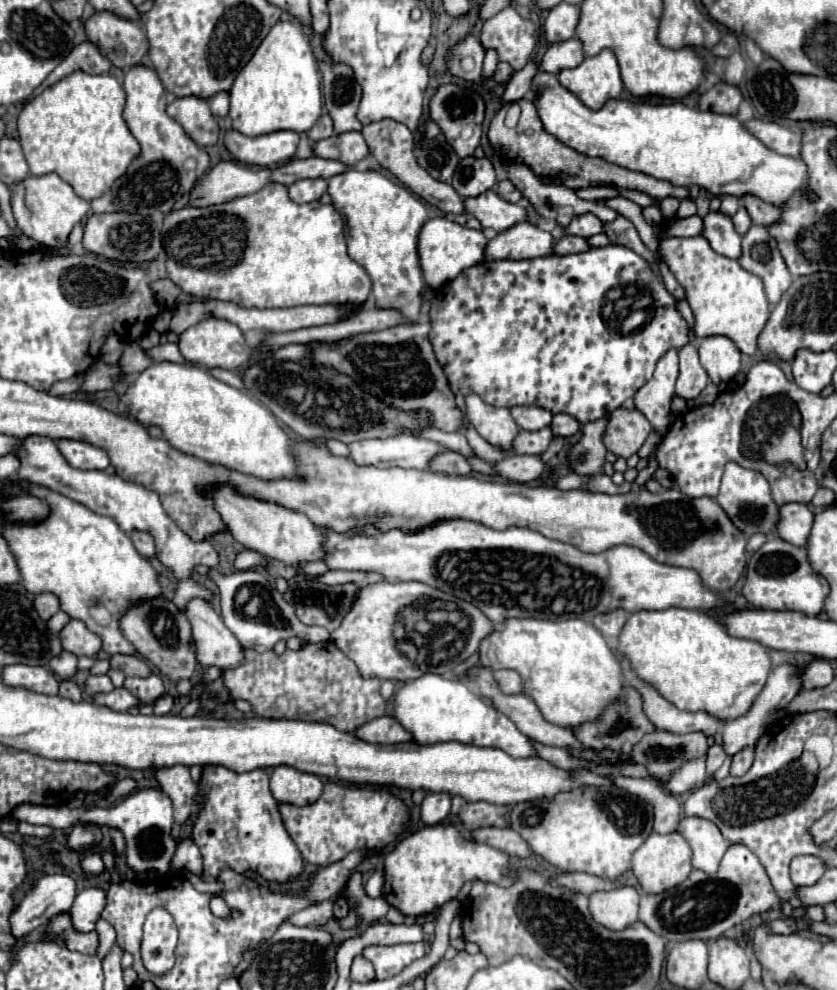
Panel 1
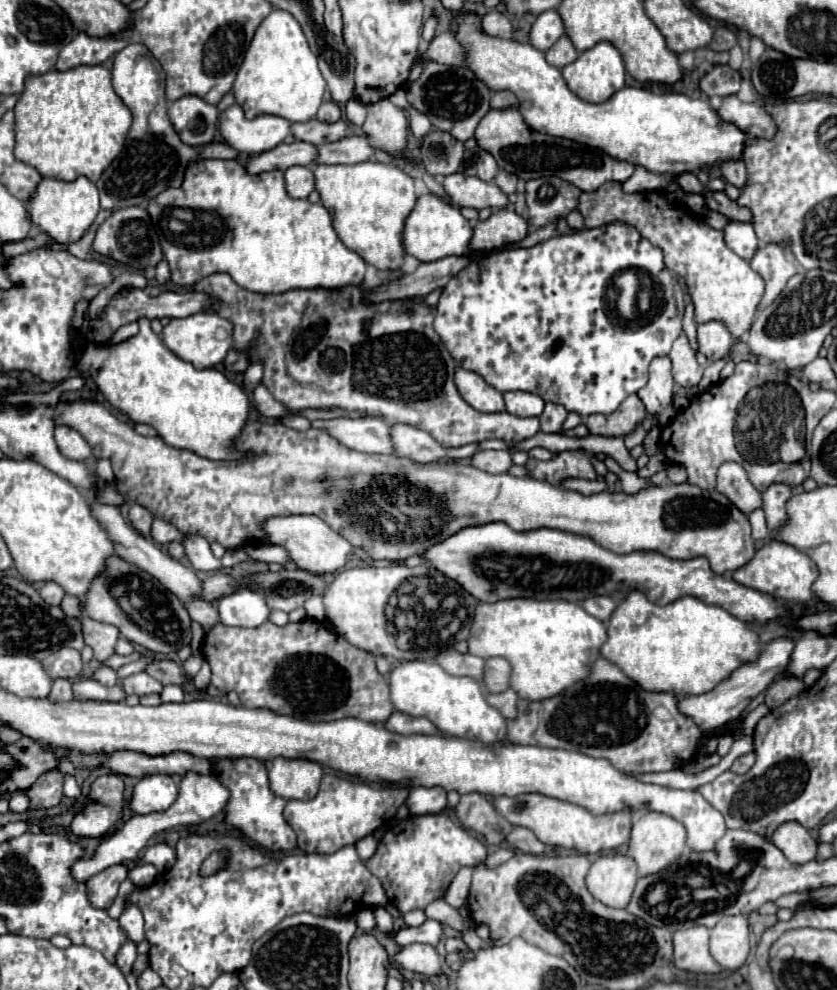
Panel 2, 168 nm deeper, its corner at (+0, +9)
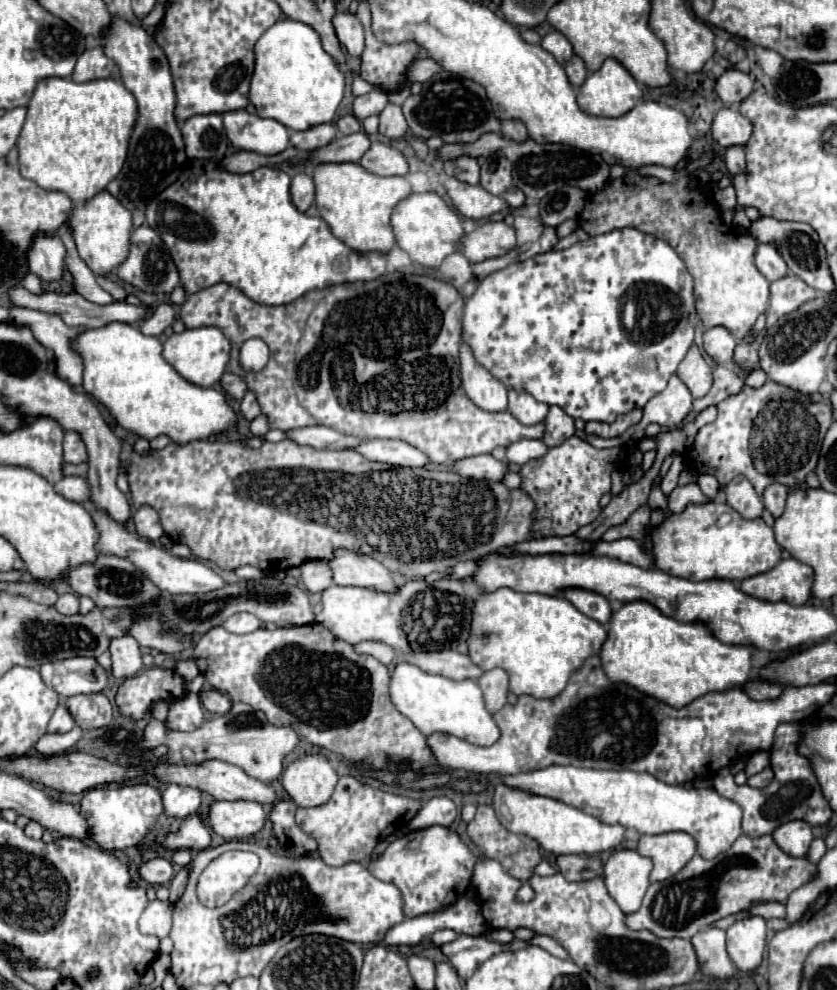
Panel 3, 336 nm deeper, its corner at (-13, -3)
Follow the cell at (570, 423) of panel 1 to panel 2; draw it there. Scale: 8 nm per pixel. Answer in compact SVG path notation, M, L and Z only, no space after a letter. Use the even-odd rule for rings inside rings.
M547 403L545 409L543 409L543 417L539 417L541 419L541 429L545 433L559 433L565 417L567 417L567 409L563 405Z

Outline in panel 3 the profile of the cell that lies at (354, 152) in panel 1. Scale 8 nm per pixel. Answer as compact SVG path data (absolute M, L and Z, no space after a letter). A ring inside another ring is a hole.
M332 123L316 125L306 131L292 131L290 133L290 145L294 145L300 151L314 151L318 147L328 145L332 139L336 139L336 127Z

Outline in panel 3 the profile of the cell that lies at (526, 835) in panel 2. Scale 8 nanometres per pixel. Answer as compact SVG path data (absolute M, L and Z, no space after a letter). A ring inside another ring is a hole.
M560 855L556 859L558 871L566 877L566 881L588 881L590 877L604 875L604 863L598 855Z

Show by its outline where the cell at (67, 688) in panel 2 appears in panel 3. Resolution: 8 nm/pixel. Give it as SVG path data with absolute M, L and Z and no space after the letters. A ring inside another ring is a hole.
M60 703L58 709L54 711L50 723L48 723L48 733L68 733L74 725L76 725L76 723L74 723L74 719L70 717L66 705Z

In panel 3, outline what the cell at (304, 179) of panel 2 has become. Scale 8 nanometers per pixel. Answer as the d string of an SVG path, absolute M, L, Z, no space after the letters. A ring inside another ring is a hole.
M298 173L290 183L290 195L292 195L294 207L304 213L314 203L314 183L310 175Z

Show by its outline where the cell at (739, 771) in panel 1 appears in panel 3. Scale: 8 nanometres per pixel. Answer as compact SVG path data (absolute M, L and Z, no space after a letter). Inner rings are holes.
M766 767L764 771L760 771L760 773L752 775L752 777L748 779L748 785L750 785L750 787L764 789L766 785L770 785L770 781L772 781L772 779L774 779L774 773L772 773L772 769L770 769L770 767Z

